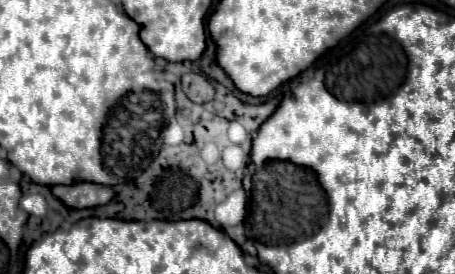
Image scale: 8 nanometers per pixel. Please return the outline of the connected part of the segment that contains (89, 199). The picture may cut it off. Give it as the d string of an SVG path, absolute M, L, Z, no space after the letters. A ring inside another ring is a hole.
M88 182L72 184L72 186L52 186L52 194L68 208L96 208L104 206L112 200L114 190L108 186L96 186Z

